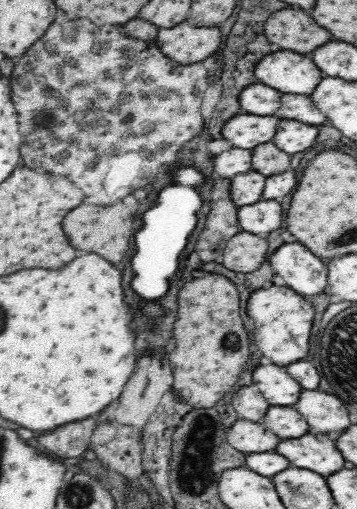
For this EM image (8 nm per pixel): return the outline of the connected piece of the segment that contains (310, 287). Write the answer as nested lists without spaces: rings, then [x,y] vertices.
[[[285,243],[269,257],[275,273],[301,295],[317,295],[328,288],[328,267],[301,243]]]

